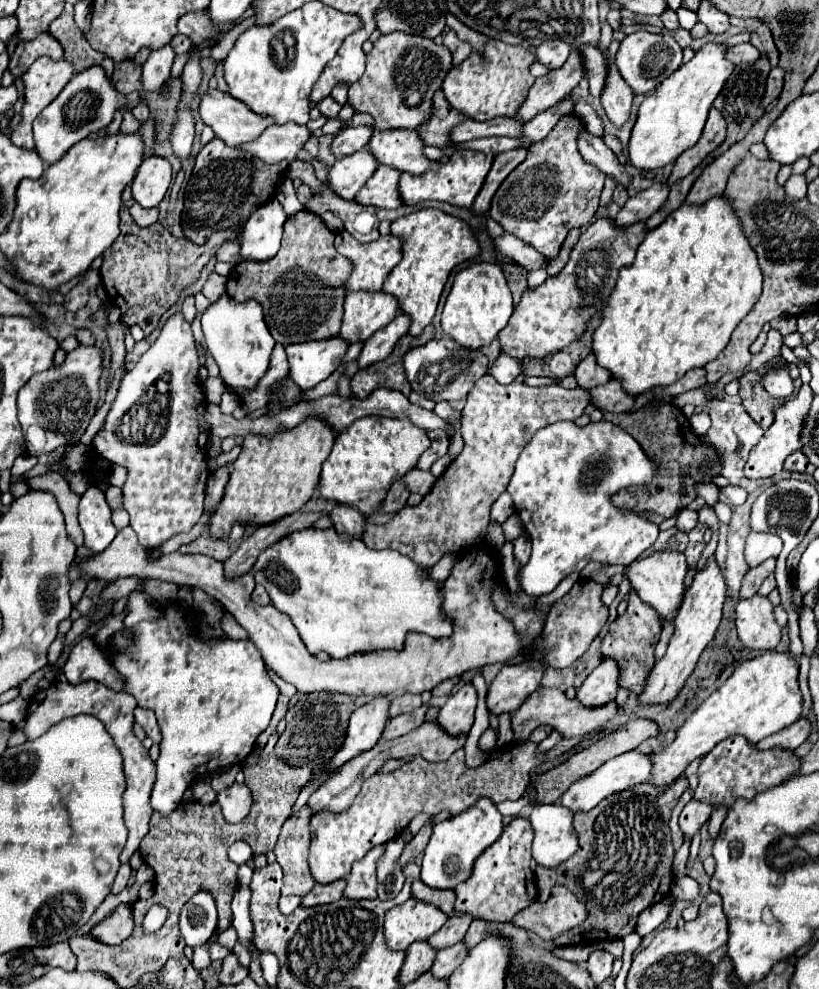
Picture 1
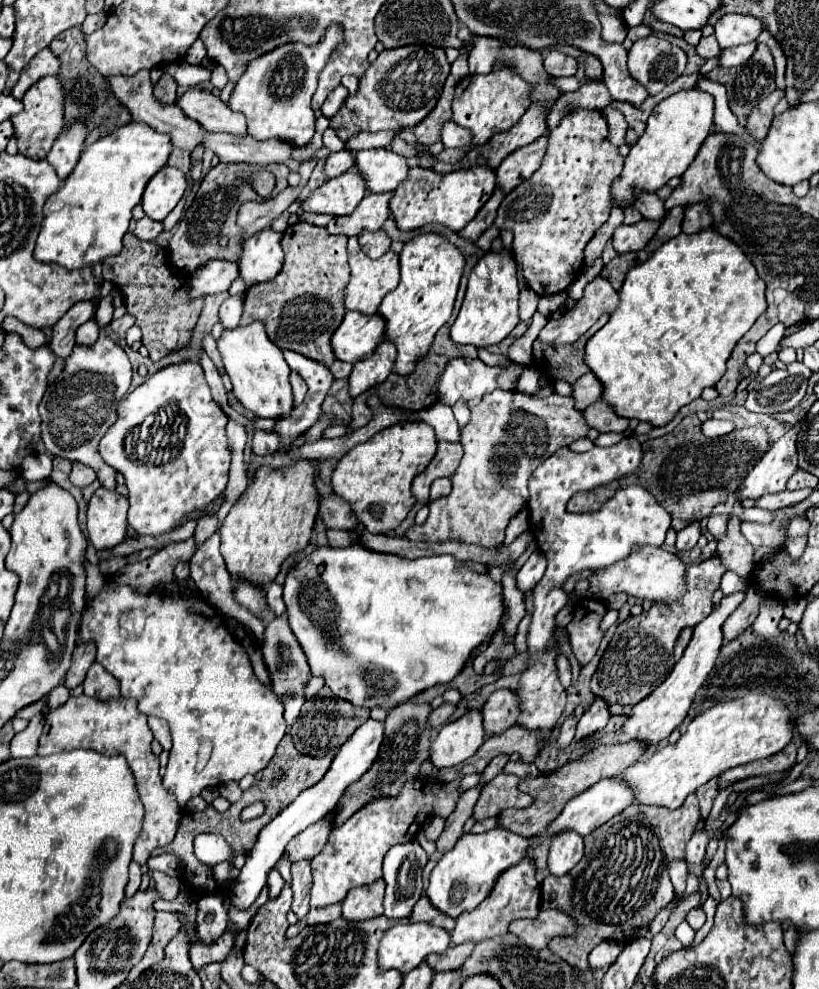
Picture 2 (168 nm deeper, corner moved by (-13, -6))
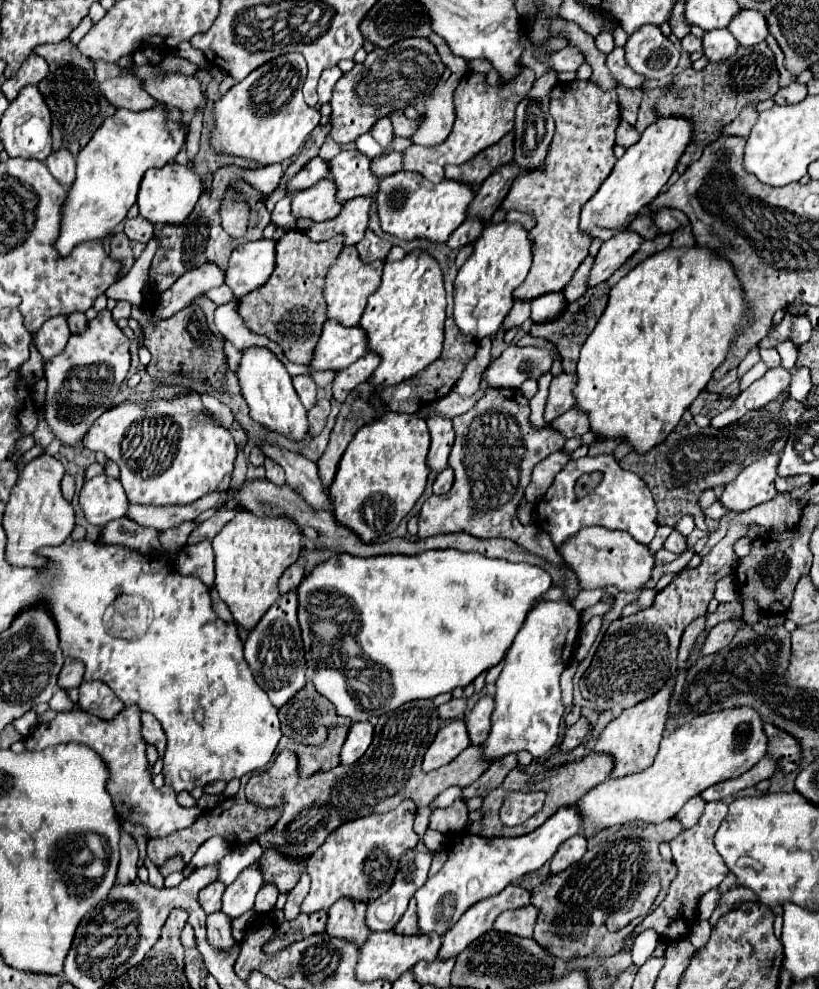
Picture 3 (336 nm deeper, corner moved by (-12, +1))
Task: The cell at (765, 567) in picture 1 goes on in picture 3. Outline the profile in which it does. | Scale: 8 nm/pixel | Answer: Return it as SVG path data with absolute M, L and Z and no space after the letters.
M730 618L730 620L724 620L720 624L716 624L710 632L708 632L708 638L702 646L702 654L714 654L718 650L722 650L724 646L728 646L734 638L734 634L738 632L738 624L736 624L736 618Z

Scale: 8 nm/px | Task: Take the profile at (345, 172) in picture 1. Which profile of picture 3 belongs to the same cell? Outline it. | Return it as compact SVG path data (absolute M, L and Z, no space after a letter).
M324 178L312 188L300 190L292 198L292 214L296 218L310 218L314 222L332 220L340 214L342 204L336 200L336 188L332 188L332 180Z

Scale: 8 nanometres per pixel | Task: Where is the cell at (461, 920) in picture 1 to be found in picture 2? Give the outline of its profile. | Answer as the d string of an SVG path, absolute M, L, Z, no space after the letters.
M463 943L461 947L449 947L445 953L441 955L429 955L425 959L425 963L435 971L435 973L441 973L441 971L455 971L463 965L463 961L467 959L467 955L473 951L473 943Z

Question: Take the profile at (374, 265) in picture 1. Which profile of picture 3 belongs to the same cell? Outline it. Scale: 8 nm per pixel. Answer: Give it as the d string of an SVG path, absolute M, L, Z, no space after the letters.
M344 246L338 260L330 266L326 286L324 286L324 298L328 304L328 318L338 320L344 326L354 326L360 322L360 316L364 314L364 304L376 288L380 288L380 276L382 276L384 260L374 260L372 264L364 264L360 260L360 254L356 252L356 246Z

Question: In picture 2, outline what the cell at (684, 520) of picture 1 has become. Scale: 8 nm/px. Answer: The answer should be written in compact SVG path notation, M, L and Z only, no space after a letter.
M693 523L693 525L685 527L685 529L681 529L681 531L677 533L677 543L675 543L677 551L679 551L679 553L689 551L691 547L697 545L699 537L701 537L701 527L699 527L699 523Z

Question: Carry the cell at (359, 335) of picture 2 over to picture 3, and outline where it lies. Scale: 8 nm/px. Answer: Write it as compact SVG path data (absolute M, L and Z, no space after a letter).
M328 320L324 324L324 330L310 366L316 370L340 372L342 368L354 364L366 352L368 348L364 348L364 332L360 332L360 326L344 328L342 324Z

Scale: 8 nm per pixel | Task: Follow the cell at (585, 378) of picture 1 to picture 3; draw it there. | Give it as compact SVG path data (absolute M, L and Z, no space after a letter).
M560 374L552 380L548 402L546 402L546 412L544 412L546 422L552 422L556 416L576 406L576 396L572 396L574 386L576 386L574 374Z

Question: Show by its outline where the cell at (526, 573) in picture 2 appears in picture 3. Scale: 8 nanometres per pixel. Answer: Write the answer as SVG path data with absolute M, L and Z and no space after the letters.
M428 550L420 552L414 556L370 556L370 558L360 558L352 554L336 554L320 564L314 566L314 570L304 576L304 582L296 588L298 594L298 622L302 630L302 640L304 640L304 650L306 650L306 678L312 680L316 690L332 700L336 706L336 712L340 716L348 716L354 722L364 722L370 720L372 716L382 716L384 712L396 710L404 702L418 700L418 698L434 698L436 694L450 692L456 686L468 686L480 672L496 666L510 644L514 642L516 632L522 628L526 614L532 608L532 602L540 598L552 584L552 578L544 568L536 568L534 564L512 564L506 560L494 560L486 558L476 552L460 552L460 550Z

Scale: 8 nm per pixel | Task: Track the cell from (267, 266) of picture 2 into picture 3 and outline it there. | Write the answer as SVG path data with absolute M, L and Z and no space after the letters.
M254 240L240 244L226 268L226 284L236 298L260 288L276 268L276 242L274 240Z

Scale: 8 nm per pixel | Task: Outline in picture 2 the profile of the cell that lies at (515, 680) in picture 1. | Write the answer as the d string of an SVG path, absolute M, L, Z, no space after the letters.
M511 689L495 691L481 709L485 737L507 731L517 721L517 695Z

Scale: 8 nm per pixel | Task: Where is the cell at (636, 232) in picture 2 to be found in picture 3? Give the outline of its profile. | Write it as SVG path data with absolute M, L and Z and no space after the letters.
M634 230L616 232L610 240L606 240L602 244L588 284L596 286L596 284L608 280L640 248L642 242L644 242L644 238Z

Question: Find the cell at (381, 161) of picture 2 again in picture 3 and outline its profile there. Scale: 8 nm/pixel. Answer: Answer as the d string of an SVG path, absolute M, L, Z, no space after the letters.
M342 150L330 160L330 174L338 186L338 200L346 202L358 196L374 196L382 176L372 172L372 158L360 150Z

